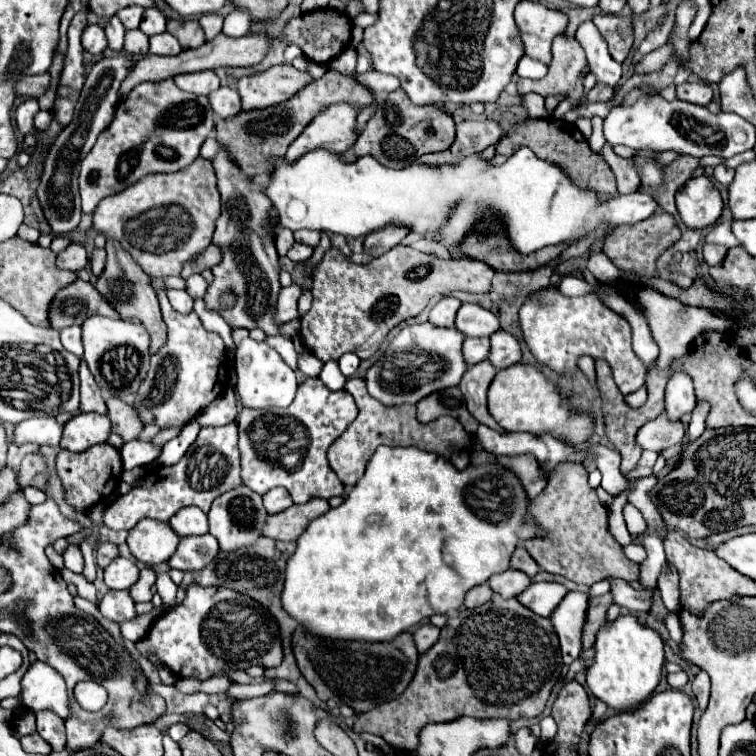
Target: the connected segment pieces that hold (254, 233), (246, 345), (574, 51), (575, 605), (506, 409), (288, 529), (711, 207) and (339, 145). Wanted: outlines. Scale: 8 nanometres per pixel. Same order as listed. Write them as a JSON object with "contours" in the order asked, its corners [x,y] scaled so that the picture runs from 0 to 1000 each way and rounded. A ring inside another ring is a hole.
{"contours":[[[[292,196],[282,209],[282,222],[287,230],[287,249],[292,254],[292,286],[287,291],[287,304],[282,312],[282,323],[292,328],[295,344],[282,354],[282,376],[274,381],[271,399],[276,407],[290,410],[290,392],[295,386],[311,386],[313,402],[290,413],[303,431],[308,434],[345,434],[353,444],[390,444],[396,439],[396,426],[380,426],[366,434],[361,429],[361,413],[369,392],[369,339],[364,333],[361,312],[351,307],[351,294],[356,291],[358,265],[351,259],[351,251],[340,246],[335,238],[324,235],[313,222],[313,214],[303,206],[298,196]]],[[[321,447],[313,455],[311,466],[311,489],[313,489],[313,521],[327,540],[380,540],[393,516],[390,492],[374,479],[374,474],[351,452],[337,452],[335,447]]],[[[747,44],[731,53],[731,79],[726,82],[726,95],[716,106],[687,106],[687,124],[747,124],[753,132],[763,132],[771,122],[771,103],[766,95],[778,85],[775,71],[761,50]]],[[[753,783],[737,807],[729,812],[729,823],[742,847],[745,876],[755,878],[769,865],[769,836],[774,828],[774,804],[779,804],[779,786]]],[[[681,481],[660,489],[647,511],[647,545],[665,569],[700,571],[705,577],[726,574],[750,590],[766,590],[782,582],[787,553],[782,545],[766,545],[753,529],[753,516],[726,505],[713,487],[700,481]]],[[[425,659],[409,661],[396,669],[385,669],[380,675],[374,675],[372,680],[353,683],[353,690],[351,690],[351,698],[345,701],[345,706],[353,712],[361,712],[361,714],[374,714],[374,717],[393,714],[409,696],[409,690],[417,688],[419,683],[430,680],[433,675],[435,675],[435,667],[433,667],[433,661],[425,661]]],[[[935,233],[909,238],[893,265],[898,286],[911,302],[935,302],[946,296],[956,278],[954,257]]],[[[440,138],[425,146],[425,151],[382,193],[377,212],[388,217],[388,212],[396,212],[403,201],[419,196],[430,196],[446,204],[462,198],[472,185],[470,177],[472,151],[475,148],[462,138]]]]}

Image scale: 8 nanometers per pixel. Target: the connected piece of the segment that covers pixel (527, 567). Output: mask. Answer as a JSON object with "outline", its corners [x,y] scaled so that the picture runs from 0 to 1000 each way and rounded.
{"outline":[[[687,722],[687,725],[679,730],[679,735],[676,735],[676,749],[692,754],[692,757],[700,759],[700,762],[708,762],[708,759],[716,757],[716,751],[710,749],[710,743],[700,735],[700,730],[697,730],[692,722]]]}

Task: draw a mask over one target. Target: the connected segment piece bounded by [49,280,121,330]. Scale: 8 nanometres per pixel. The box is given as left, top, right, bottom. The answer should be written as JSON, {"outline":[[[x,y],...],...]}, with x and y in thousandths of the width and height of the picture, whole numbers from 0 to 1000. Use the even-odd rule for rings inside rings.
{"outline":[[[99,370],[89,381],[83,381],[67,399],[65,423],[70,434],[83,437],[89,431],[107,431],[112,421],[126,415],[160,421],[155,410],[149,410],[149,405],[144,405],[144,399],[136,392],[131,392],[120,373]]]}

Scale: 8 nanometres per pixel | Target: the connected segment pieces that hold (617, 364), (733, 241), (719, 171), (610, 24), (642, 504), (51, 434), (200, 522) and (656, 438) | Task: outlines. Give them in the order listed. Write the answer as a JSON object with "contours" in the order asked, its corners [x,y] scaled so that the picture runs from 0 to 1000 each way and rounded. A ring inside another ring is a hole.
{"contours":[[[[721,381],[721,402],[710,402],[710,397],[694,397],[687,410],[687,426],[692,437],[692,447],[705,466],[705,471],[726,484],[734,492],[753,492],[763,487],[763,471],[779,468],[784,474],[800,474],[811,489],[813,508],[824,521],[843,519],[851,505],[856,487],[840,471],[835,460],[835,431],[821,418],[806,410],[790,389],[753,394],[731,386],[731,381]]],[[[954,294],[954,296],[948,296],[948,299],[935,310],[933,317],[935,317],[935,320],[946,320],[946,323],[956,323],[956,325],[962,325],[962,328],[975,325],[975,315],[972,315],[970,307],[967,307],[967,294]]],[[[946,220],[946,238],[951,241],[951,243],[956,243],[956,246],[964,246],[967,241],[970,241],[970,233],[972,233],[972,225],[964,225],[964,222],[959,222],[959,220]]],[[[808,19],[790,20],[783,26],[792,37],[795,48],[806,58],[806,71],[816,79],[824,82],[837,61],[837,29],[835,21],[808,21]]],[[[866,630],[845,632],[835,643],[832,656],[829,656],[829,661],[851,680],[851,685],[853,685],[856,693],[874,693],[877,690],[874,683],[872,683],[872,677],[869,677],[869,672],[866,672],[866,667],[861,664],[861,648],[864,648],[866,640],[869,640],[869,632]]],[[[38,553],[22,561],[20,585],[44,585],[49,590],[75,590],[83,574],[83,563],[73,553]]],[[[261,669],[239,672],[239,677],[234,677],[234,683],[229,683],[229,688],[224,688],[224,693],[237,709],[253,709],[253,706],[276,704],[274,680]]],[[[880,548],[872,553],[856,558],[845,571],[843,571],[843,587],[853,595],[864,598],[877,598],[880,593],[901,587],[906,577],[903,561],[901,558],[885,558]]]]}

